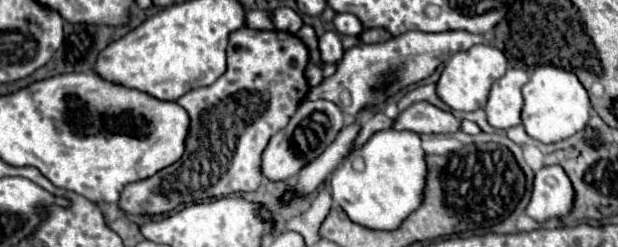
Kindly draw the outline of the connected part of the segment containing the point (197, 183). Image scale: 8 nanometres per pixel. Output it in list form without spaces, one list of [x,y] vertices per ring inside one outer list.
[[[240,28],[228,38],[226,58],[228,70],[214,84],[196,88],[176,100],[190,116],[182,158],[150,178],[128,184],[120,194],[118,208],[122,212],[132,216],[168,214],[182,204],[252,192],[264,182],[260,166],[262,152],[266,150],[268,140],[288,124],[310,88],[304,80],[308,48],[290,32]]]

